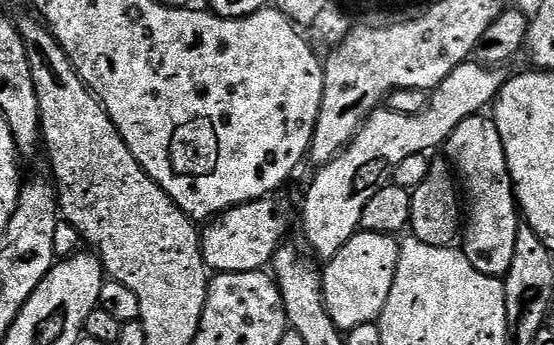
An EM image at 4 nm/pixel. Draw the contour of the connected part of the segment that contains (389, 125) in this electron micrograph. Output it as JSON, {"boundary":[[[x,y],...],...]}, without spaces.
{"boundary":[[[465,62],[456,67],[437,88],[431,89],[428,106],[420,113],[411,116],[392,112],[385,106],[372,112],[364,125],[356,131],[356,137],[344,147],[344,151],[317,171],[320,173],[313,178],[312,185],[304,196],[304,240],[312,247],[311,255],[320,262],[332,260],[334,254],[338,254],[338,250],[342,250],[342,246],[346,246],[346,242],[350,242],[350,238],[361,231],[362,210],[366,202],[370,202],[370,198],[374,198],[374,194],[378,194],[378,190],[391,181],[392,169],[398,166],[398,162],[410,158],[410,154],[428,154],[431,153],[431,148],[436,148],[439,144],[440,147],[447,145],[450,134],[454,134],[454,126],[458,126],[458,122],[466,122],[466,118],[481,115],[485,111],[484,107],[487,104],[489,107],[495,101],[505,79],[503,67],[487,68],[485,64]]]}

